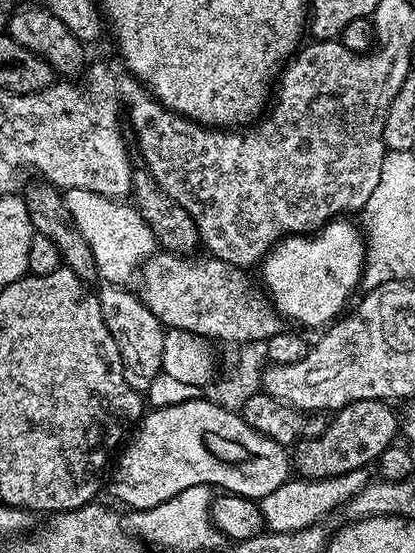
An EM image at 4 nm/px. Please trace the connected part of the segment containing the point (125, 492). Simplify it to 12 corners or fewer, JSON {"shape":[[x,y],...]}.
{"shape":[[152,408],[110,472],[138,512],[203,484],[263,502],[290,452],[244,420]]}

